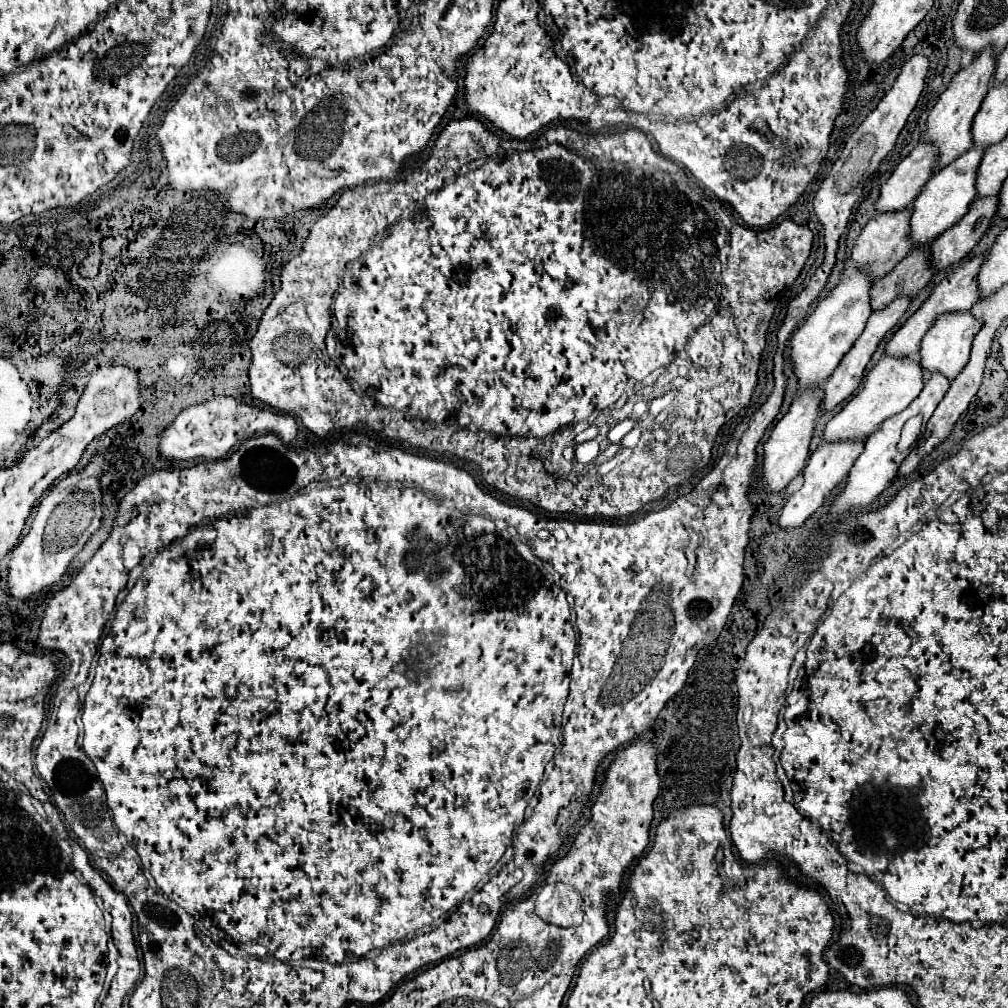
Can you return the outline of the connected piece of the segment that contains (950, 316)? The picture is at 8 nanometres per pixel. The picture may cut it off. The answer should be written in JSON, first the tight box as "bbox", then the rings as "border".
{"bbox":[921,311,981,379],"border":[[[971,311],[943,313],[935,319],[931,329],[925,333],[921,343],[921,365],[925,369],[925,379],[929,379],[929,371],[941,371],[949,375],[949,379],[957,377],[957,373],[965,367],[971,353],[971,343],[979,331],[981,323],[971,315]]]}

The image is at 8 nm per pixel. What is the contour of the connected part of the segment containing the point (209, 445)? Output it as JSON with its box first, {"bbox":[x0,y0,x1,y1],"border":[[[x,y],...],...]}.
{"bbox":[161,397,297,459],"border":[[[213,397],[205,403],[191,405],[163,431],[161,453],[171,459],[223,459],[237,443],[247,441],[255,435],[275,433],[285,445],[297,437],[297,423],[289,415],[263,411],[247,403],[239,403],[233,397]]]}

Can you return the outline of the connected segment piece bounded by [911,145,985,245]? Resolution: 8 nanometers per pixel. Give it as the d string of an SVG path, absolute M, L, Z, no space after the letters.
M973 145L969 151L959 155L953 163L933 173L933 177L925 183L923 191L913 201L913 215L911 215L911 241L917 243L931 243L941 231L949 229L957 219L965 215L969 209L969 203L977 197L977 169L985 155L985 147Z

